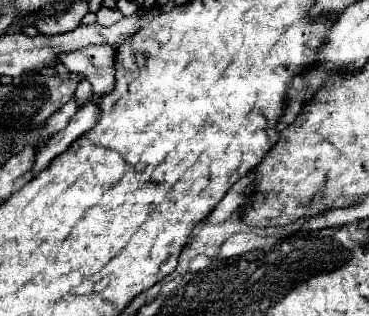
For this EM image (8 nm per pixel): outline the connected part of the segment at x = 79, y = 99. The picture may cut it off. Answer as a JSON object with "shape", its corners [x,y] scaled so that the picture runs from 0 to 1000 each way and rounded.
{"shape":[[[222,250],[217,256],[217,269],[211,269],[211,282],[206,282],[206,301],[201,301],[201,320],[222,339],[222,332],[233,332],[244,313],[249,313],[249,269],[244,269],[244,256],[238,250]]]}

